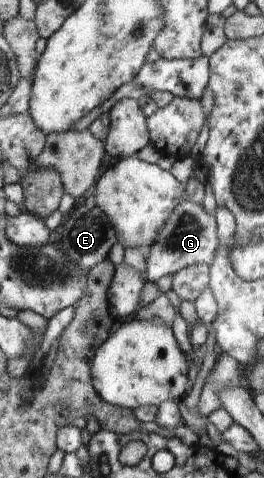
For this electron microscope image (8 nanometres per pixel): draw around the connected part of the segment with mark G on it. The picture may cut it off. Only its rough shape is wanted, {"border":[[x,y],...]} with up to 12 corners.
{"border":[[187,198],[145,252],[156,283],[186,266],[210,266],[216,219]]}

